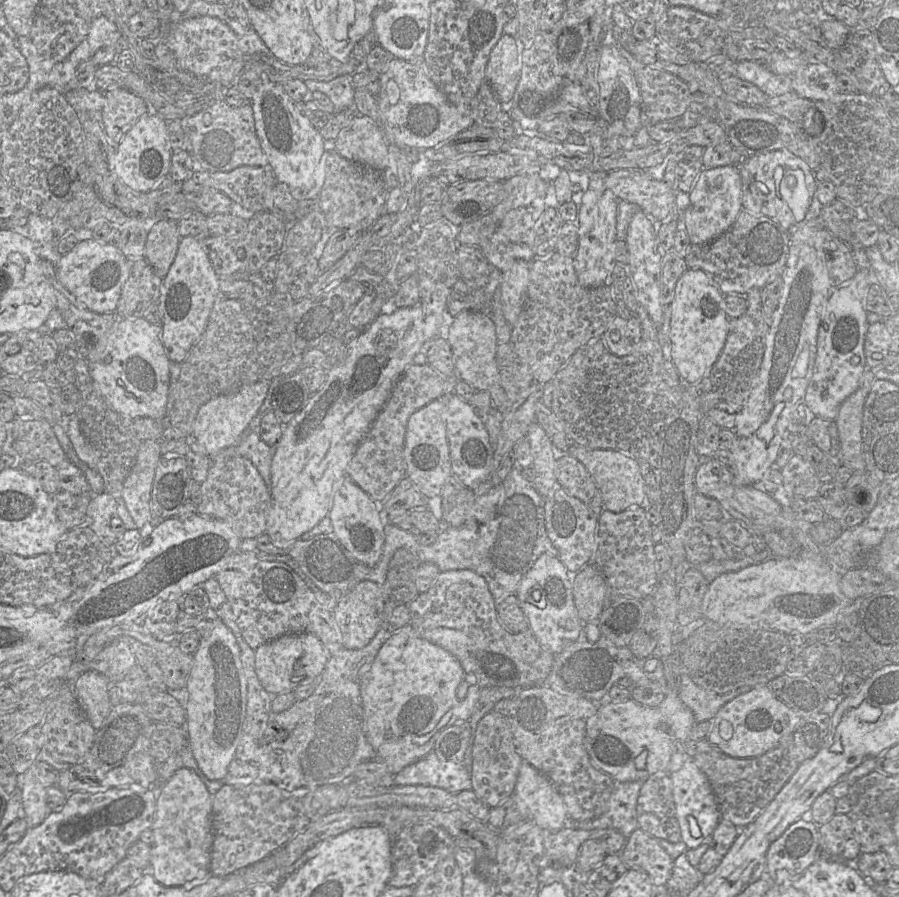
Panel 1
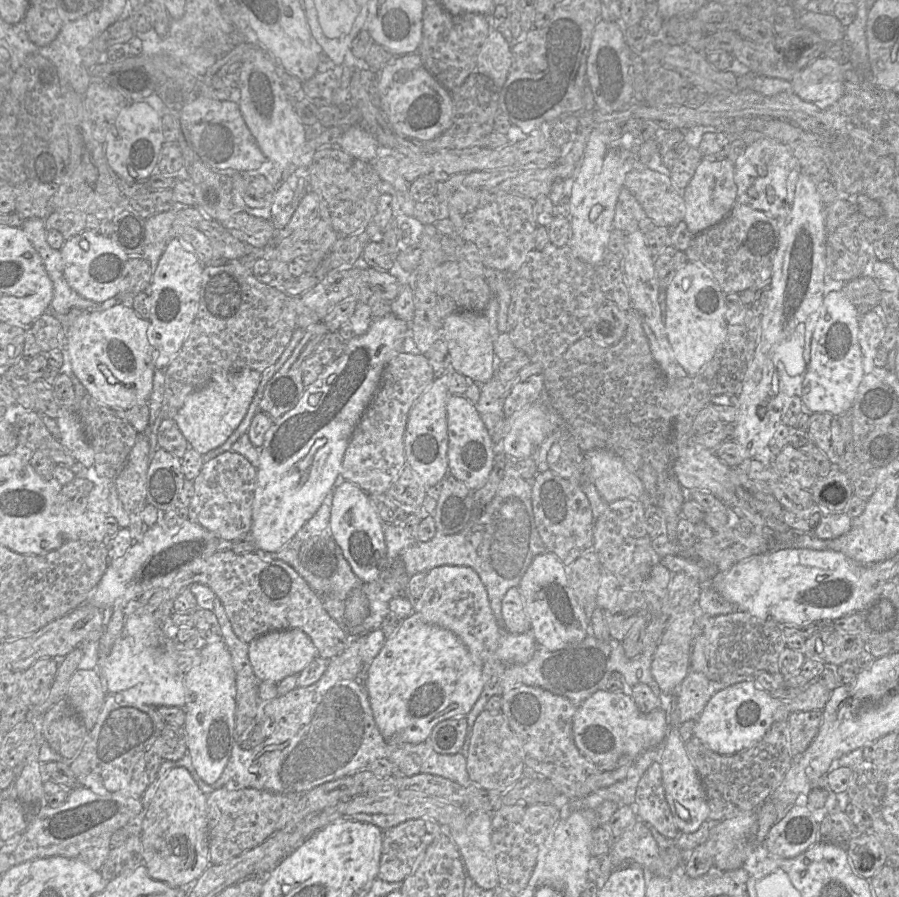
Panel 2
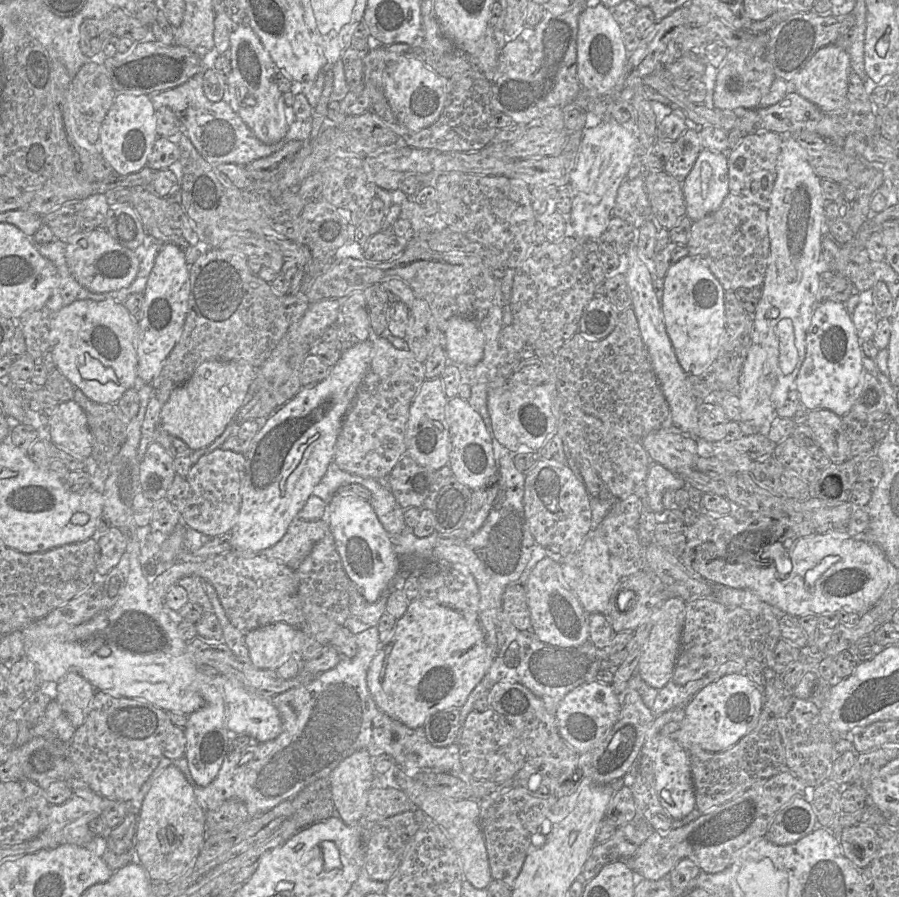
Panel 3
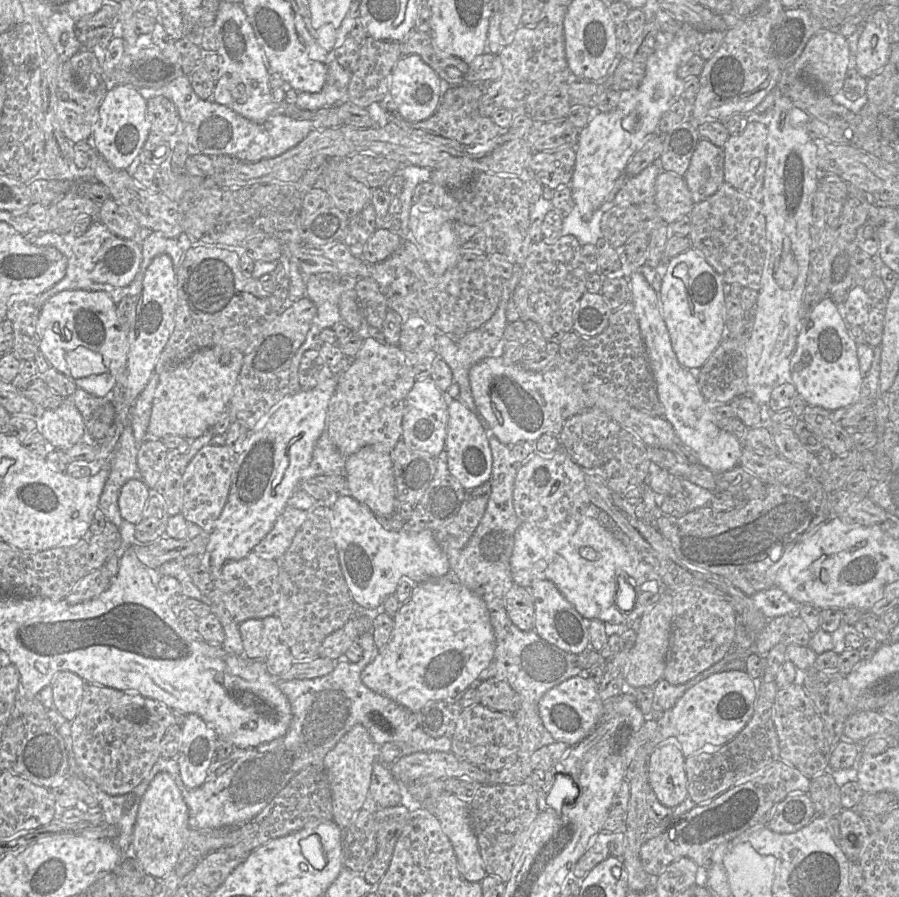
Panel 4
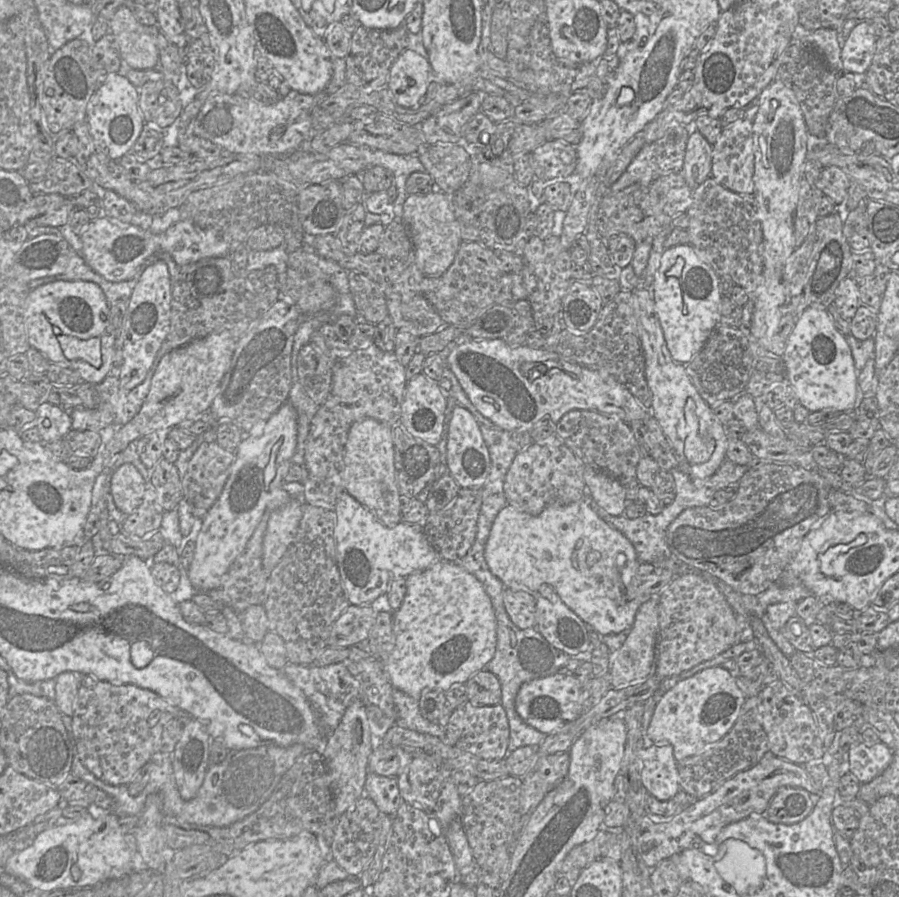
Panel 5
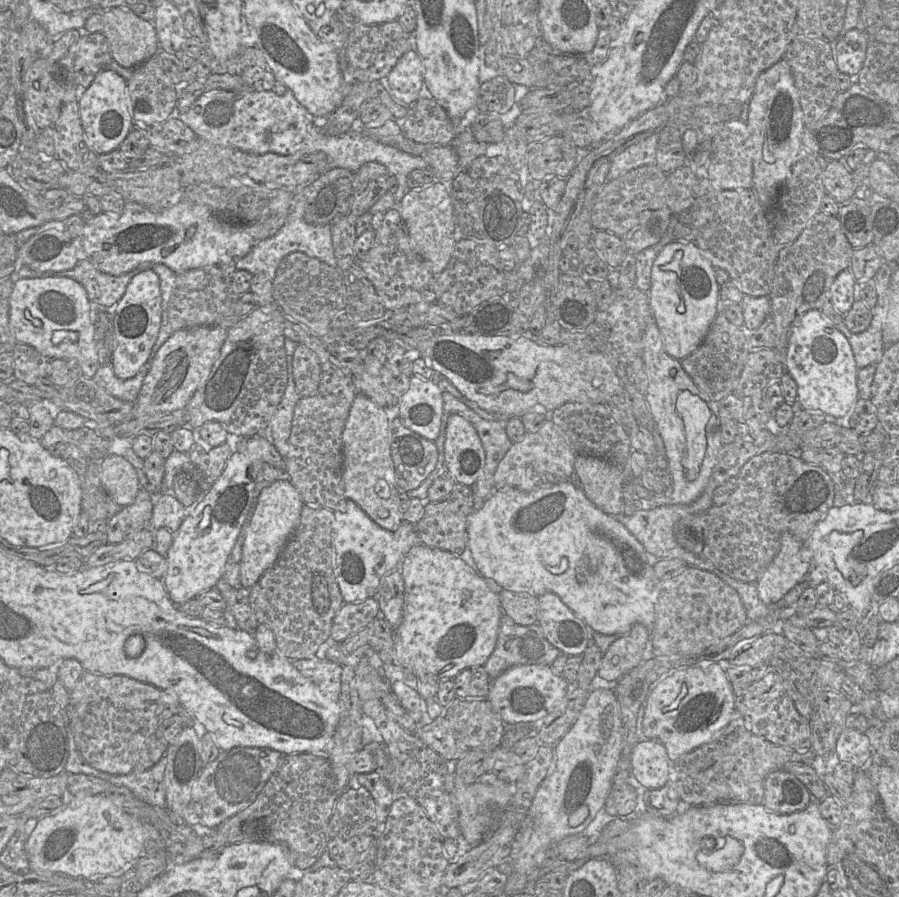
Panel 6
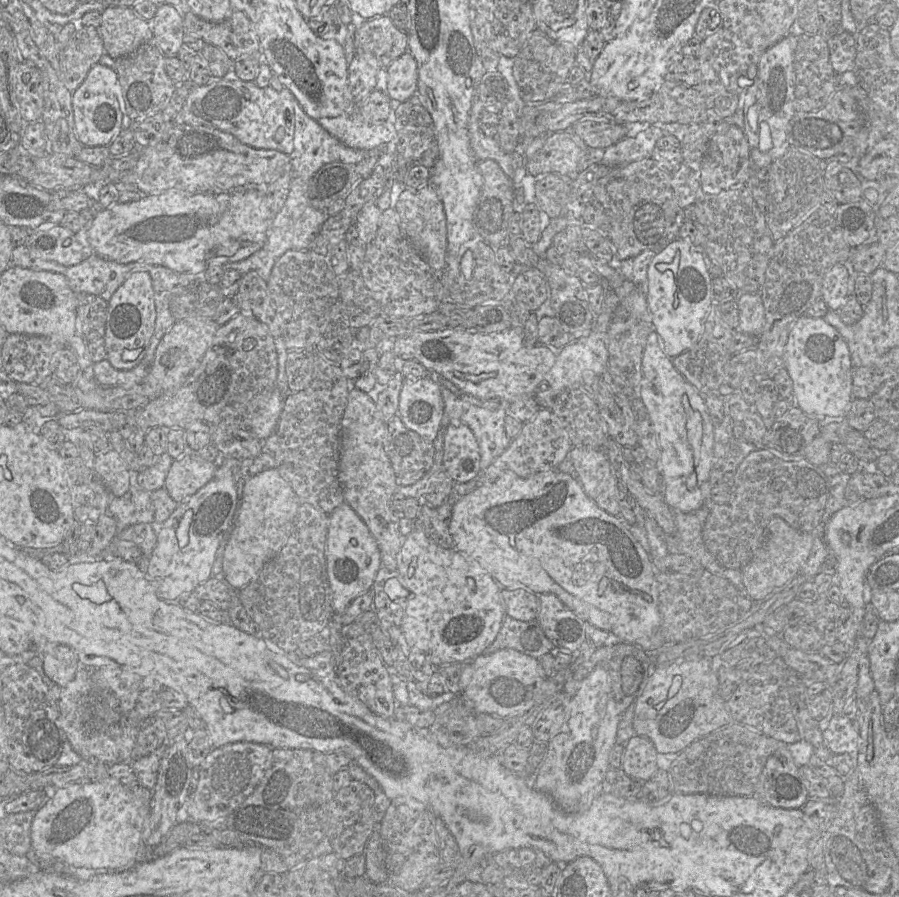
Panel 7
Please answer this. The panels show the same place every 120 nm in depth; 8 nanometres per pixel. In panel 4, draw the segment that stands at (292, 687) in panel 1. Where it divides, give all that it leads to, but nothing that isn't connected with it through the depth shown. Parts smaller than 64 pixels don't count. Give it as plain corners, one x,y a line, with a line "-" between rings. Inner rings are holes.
278,617
247,619
239,624
244,657
265,660
272,647
281,641
282,625

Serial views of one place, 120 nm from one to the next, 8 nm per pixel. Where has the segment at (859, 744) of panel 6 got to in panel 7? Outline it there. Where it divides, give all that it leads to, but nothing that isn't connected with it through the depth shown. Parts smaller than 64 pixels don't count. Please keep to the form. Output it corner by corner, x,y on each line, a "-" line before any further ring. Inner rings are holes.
843,714
833,715
825,723
819,724
823,740
832,754
848,753
855,759
859,735
847,717

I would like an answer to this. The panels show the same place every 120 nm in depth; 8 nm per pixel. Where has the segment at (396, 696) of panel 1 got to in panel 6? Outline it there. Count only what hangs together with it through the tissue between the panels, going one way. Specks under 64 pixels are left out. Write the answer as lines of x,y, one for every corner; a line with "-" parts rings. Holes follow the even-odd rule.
414,545
398,568
404,580
403,615
394,628
394,664
410,670
415,676
433,674
453,679
460,671
483,666
493,652
502,612
499,595
486,584
484,577
459,555
441,549

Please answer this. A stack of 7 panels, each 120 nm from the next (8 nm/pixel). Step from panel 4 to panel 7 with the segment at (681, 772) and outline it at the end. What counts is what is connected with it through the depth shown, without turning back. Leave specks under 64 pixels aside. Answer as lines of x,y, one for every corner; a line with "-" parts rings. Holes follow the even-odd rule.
634,735
624,747
622,770
633,779
645,782
657,771
657,750
646,737

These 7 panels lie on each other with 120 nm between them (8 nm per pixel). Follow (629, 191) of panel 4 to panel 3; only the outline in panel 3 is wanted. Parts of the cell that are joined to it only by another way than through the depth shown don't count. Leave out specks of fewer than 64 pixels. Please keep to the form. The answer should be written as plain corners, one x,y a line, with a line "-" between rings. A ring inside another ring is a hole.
644,176
626,179
619,187
613,215
637,230
652,218
652,208
645,189

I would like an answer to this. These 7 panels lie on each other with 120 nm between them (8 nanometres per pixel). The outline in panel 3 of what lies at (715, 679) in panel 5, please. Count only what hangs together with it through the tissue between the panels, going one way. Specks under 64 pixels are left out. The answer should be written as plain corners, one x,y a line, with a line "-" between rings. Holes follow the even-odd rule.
746,673
725,675
702,688
685,705
685,716
676,740
687,752
726,751
755,729
763,705
763,691

